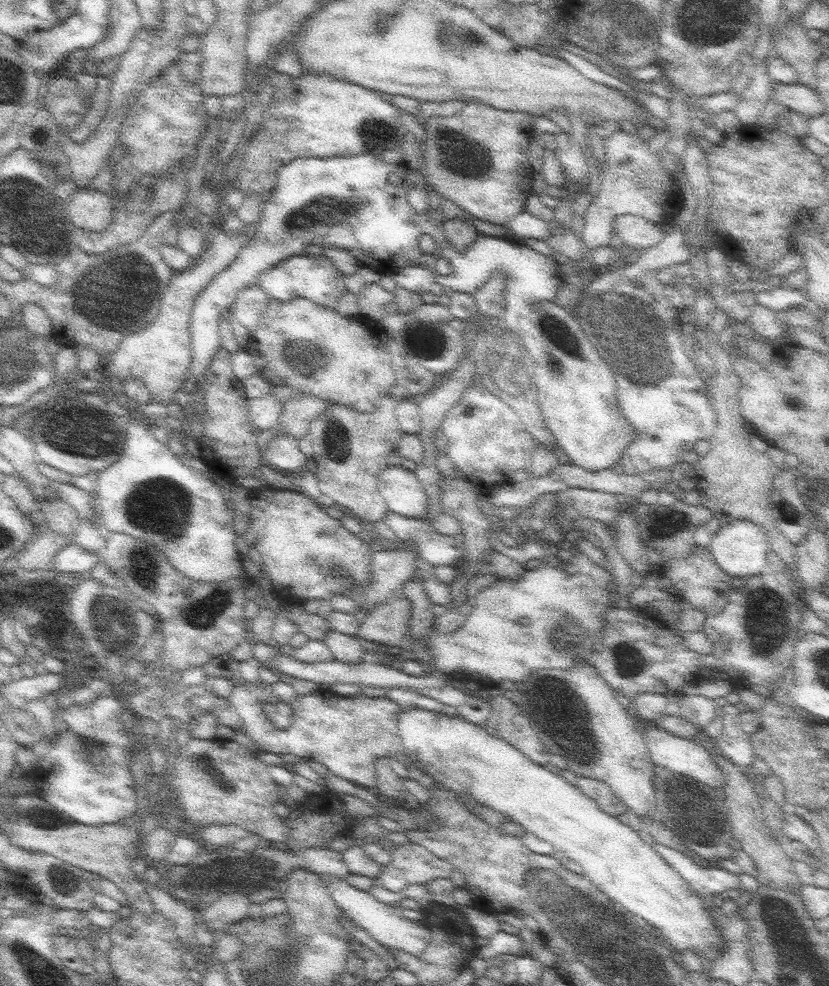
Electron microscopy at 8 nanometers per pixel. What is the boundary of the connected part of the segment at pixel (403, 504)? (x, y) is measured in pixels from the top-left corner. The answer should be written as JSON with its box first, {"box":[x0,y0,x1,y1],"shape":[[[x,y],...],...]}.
{"box":[377,466,429,520],"shape":[[[389,466],[379,474],[377,492],[383,496],[387,510],[399,516],[423,520],[429,508],[429,496],[417,476],[401,466]]]}

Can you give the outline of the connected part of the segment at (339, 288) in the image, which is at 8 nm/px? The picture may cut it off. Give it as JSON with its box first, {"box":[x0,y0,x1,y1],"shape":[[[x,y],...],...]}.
{"box":[259,254,347,310],"shape":[[[299,254],[293,258],[287,258],[285,262],[279,262],[277,266],[265,270],[265,274],[259,276],[259,286],[265,294],[269,294],[271,298],[279,300],[279,302],[289,302],[293,298],[307,298],[319,306],[327,306],[331,310],[337,308],[341,296],[347,292],[345,284],[343,284],[343,272],[331,262],[327,260],[327,256],[311,256],[311,254]]]}

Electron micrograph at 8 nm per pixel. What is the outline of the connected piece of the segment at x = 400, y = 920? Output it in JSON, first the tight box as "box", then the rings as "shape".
{"box":[327,878,431,958],"shape":[[[341,878],[327,880],[327,890],[333,896],[335,904],[341,908],[343,916],[351,918],[351,922],[357,922],[361,930],[367,930],[371,934],[371,938],[379,946],[383,946],[387,950],[401,950],[401,952],[417,956],[417,958],[429,946],[429,940],[431,940],[429,928],[423,922],[411,922],[411,920],[407,920],[397,906],[385,906],[379,900],[375,900],[369,892],[357,890],[353,886],[349,886],[347,880],[341,880]]]}

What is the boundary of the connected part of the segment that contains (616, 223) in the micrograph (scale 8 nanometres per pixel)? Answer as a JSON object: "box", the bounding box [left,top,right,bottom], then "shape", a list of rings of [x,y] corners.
{"box":[613,214,665,252],"shape":[[[633,214],[617,216],[613,220],[613,232],[623,240],[625,250],[633,250],[633,252],[651,248],[665,238],[659,224],[647,222],[645,218],[639,218]]]}

